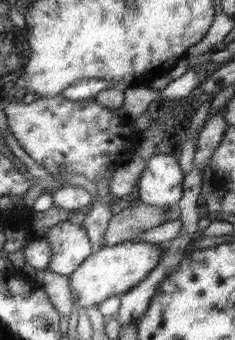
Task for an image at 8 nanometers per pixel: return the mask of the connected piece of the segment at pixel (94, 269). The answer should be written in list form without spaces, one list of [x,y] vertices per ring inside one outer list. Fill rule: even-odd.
[[[127,241],[123,244],[106,246],[104,249],[93,253],[70,277],[71,293],[75,306],[84,310],[103,304],[114,296],[127,293],[131,288],[144,281],[149,273],[163,259],[164,251],[158,244],[144,243],[143,241]]]

